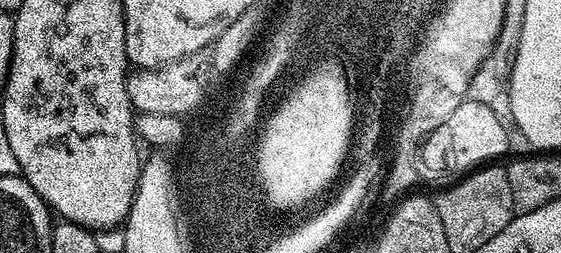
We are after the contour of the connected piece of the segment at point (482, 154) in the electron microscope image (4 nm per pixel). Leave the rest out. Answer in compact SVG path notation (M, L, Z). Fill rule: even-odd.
M465 98L454 114L424 139L424 176L443 176L446 182L487 165L495 156L504 152L508 144L508 132L500 116L488 104Z

